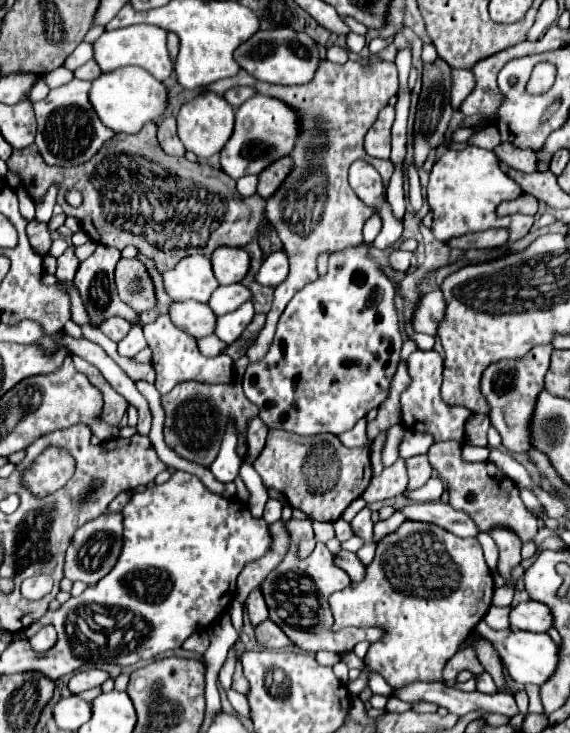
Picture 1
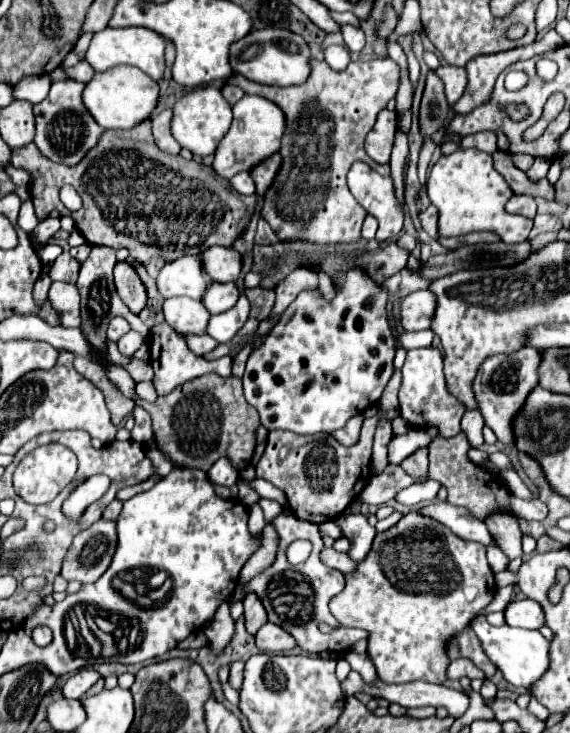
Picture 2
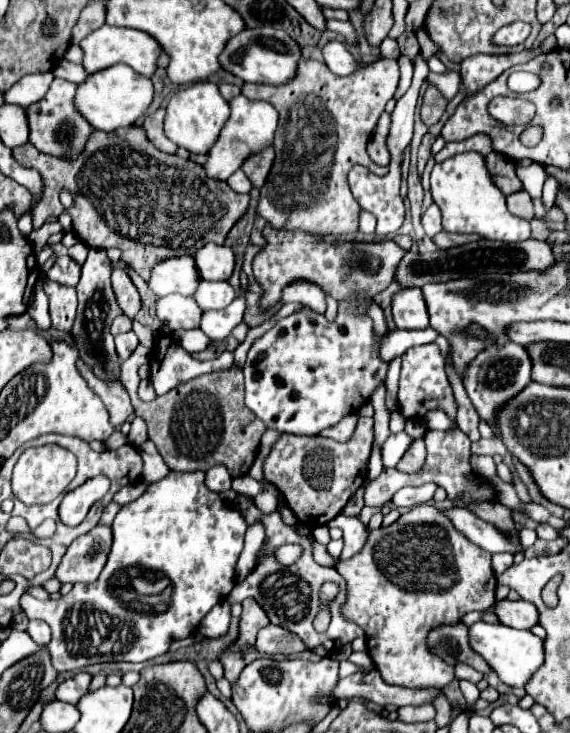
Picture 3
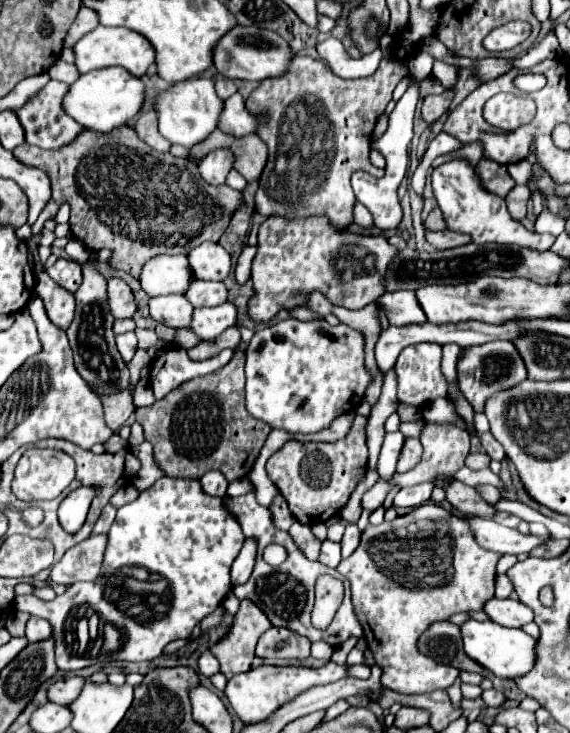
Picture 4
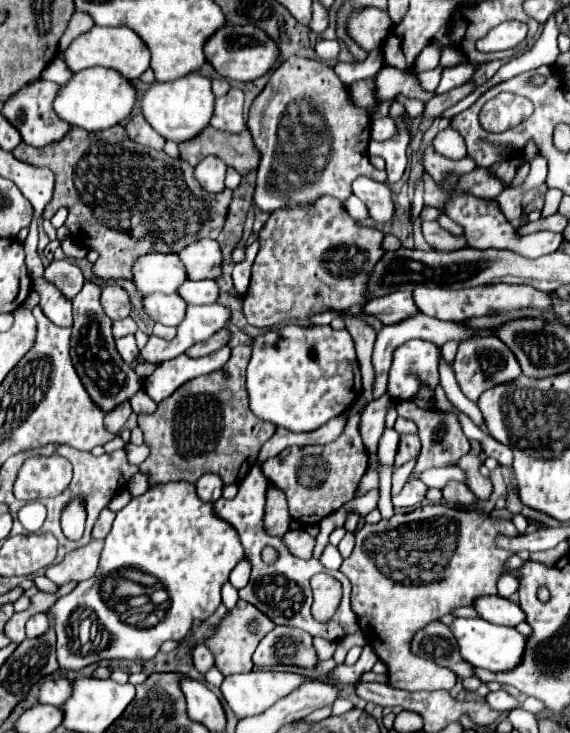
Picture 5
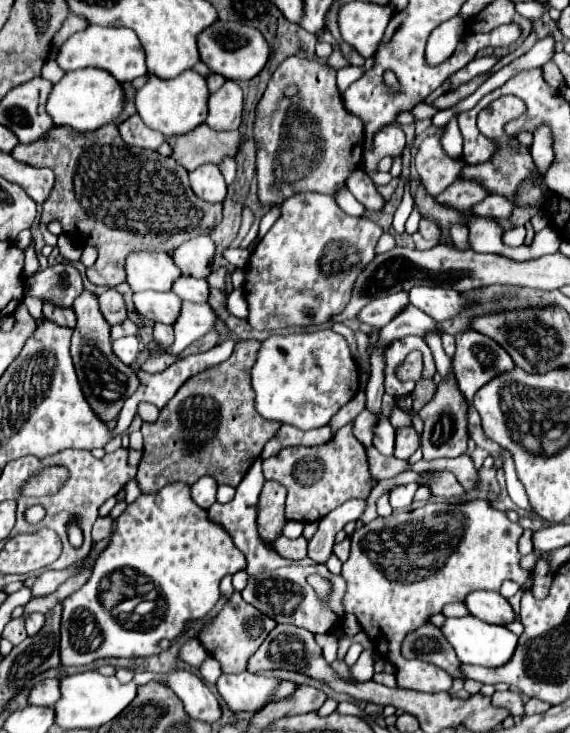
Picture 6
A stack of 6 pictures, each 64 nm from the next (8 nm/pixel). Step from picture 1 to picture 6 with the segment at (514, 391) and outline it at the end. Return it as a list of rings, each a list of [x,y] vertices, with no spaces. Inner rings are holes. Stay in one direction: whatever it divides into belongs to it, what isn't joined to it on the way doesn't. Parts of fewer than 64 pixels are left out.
[[[466,330],[454,336],[456,354],[454,354],[454,372],[458,386],[466,400],[470,402],[478,388],[490,382],[504,370],[514,366],[512,358],[488,336]]]

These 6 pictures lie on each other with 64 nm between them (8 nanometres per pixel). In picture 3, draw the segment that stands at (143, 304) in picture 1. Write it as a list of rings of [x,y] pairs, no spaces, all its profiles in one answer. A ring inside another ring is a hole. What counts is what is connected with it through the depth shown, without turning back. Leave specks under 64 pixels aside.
[[[124,270],[112,272],[112,290],[120,304],[120,310],[128,318],[133,319],[140,310],[140,296]]]

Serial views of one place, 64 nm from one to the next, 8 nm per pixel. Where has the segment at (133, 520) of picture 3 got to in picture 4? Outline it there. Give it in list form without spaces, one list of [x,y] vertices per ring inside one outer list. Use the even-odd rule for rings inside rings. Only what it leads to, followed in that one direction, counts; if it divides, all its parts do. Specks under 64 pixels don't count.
[[[164,476],[134,502],[118,508],[96,580],[72,584],[52,602],[38,600],[32,594],[16,596],[14,608],[50,622],[60,670],[80,670],[106,660],[154,660],[168,642],[188,638],[194,626],[222,604],[230,588],[230,566],[242,544],[244,534],[236,518],[224,510],[220,498],[204,494],[198,480]],[[92,614],[98,614],[104,624],[116,630],[118,642],[114,646],[104,648],[98,638],[92,642],[90,630],[86,638],[76,636],[80,628],[88,626]]]

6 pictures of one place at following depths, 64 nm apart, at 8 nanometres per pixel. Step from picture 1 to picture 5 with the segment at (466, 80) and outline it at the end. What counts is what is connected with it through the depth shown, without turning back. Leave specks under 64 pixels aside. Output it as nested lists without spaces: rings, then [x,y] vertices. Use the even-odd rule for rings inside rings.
[[[288,58],[276,72],[272,72],[266,88],[250,106],[248,130],[260,152],[258,182],[254,202],[264,212],[274,212],[280,204],[302,204],[312,202],[318,196],[330,194],[338,200],[346,200],[352,194],[352,180],[360,175],[384,182],[386,170],[378,170],[368,160],[368,140],[370,140],[370,116],[362,108],[350,102],[348,88],[334,74],[330,64],[310,58]],[[382,68],[376,76],[376,96],[388,100],[398,94],[426,103],[435,95],[435,92],[422,90],[415,76],[408,76],[396,68]]]

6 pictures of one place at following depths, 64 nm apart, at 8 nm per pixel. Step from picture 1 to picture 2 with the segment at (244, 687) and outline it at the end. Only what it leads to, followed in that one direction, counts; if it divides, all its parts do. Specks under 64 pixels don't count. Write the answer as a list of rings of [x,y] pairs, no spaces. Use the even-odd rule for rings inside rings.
[[[230,662],[230,678],[228,678],[228,682],[236,690],[242,686],[242,670],[244,670],[244,662]]]

